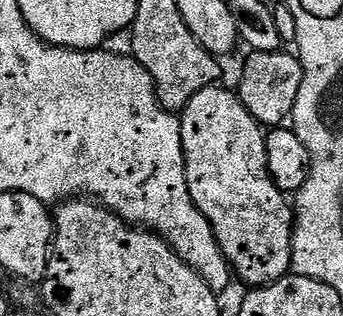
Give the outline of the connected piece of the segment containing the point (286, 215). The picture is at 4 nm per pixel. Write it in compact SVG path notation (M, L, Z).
M213 85L194 93L179 116L182 129L182 149L186 161L183 182L188 182L188 199L198 205L206 221L212 226L214 237L232 268L235 278L249 283L249 288L265 287L289 274L292 269L292 225L294 211L285 192L274 185L266 165L266 131L242 105L235 90Z

